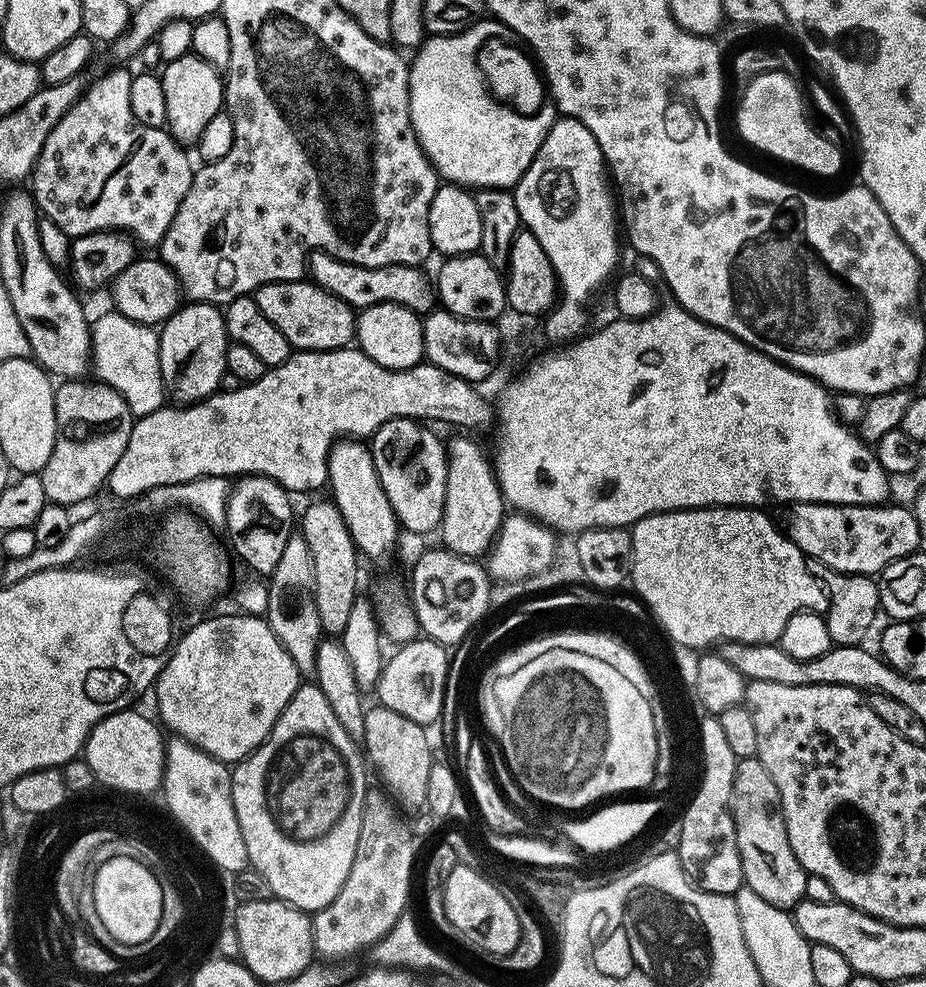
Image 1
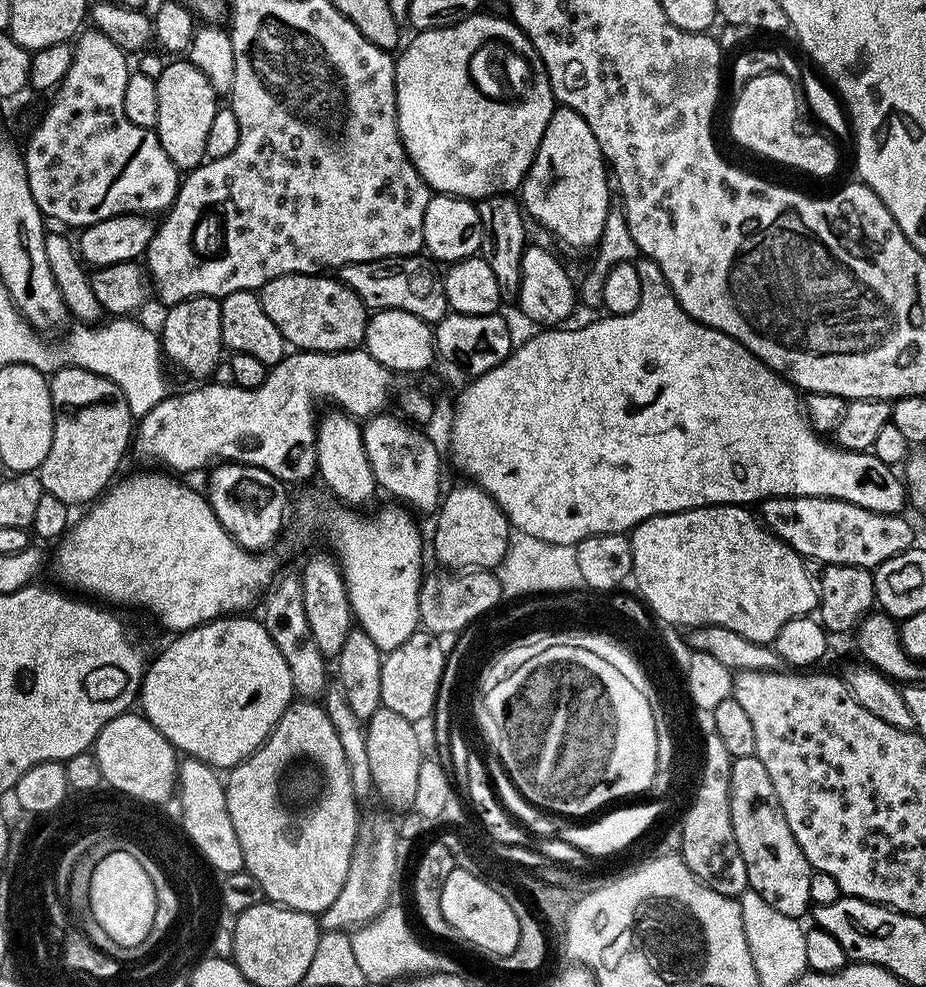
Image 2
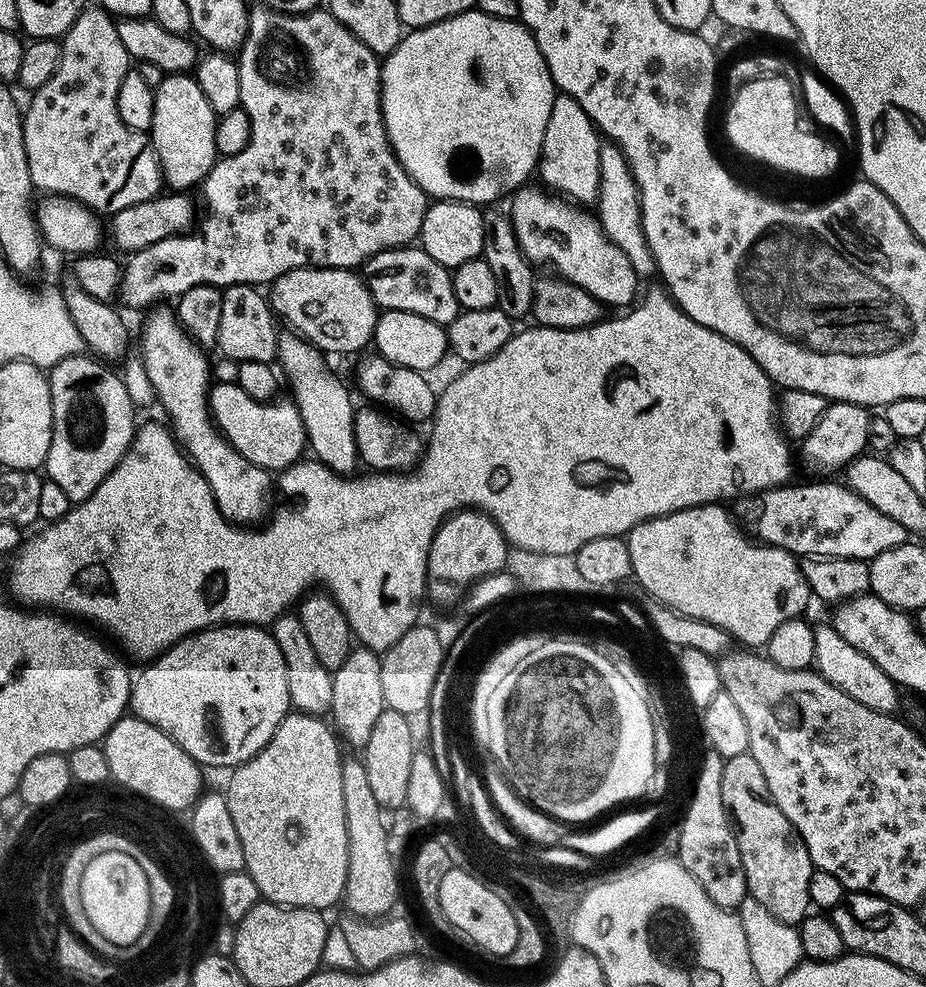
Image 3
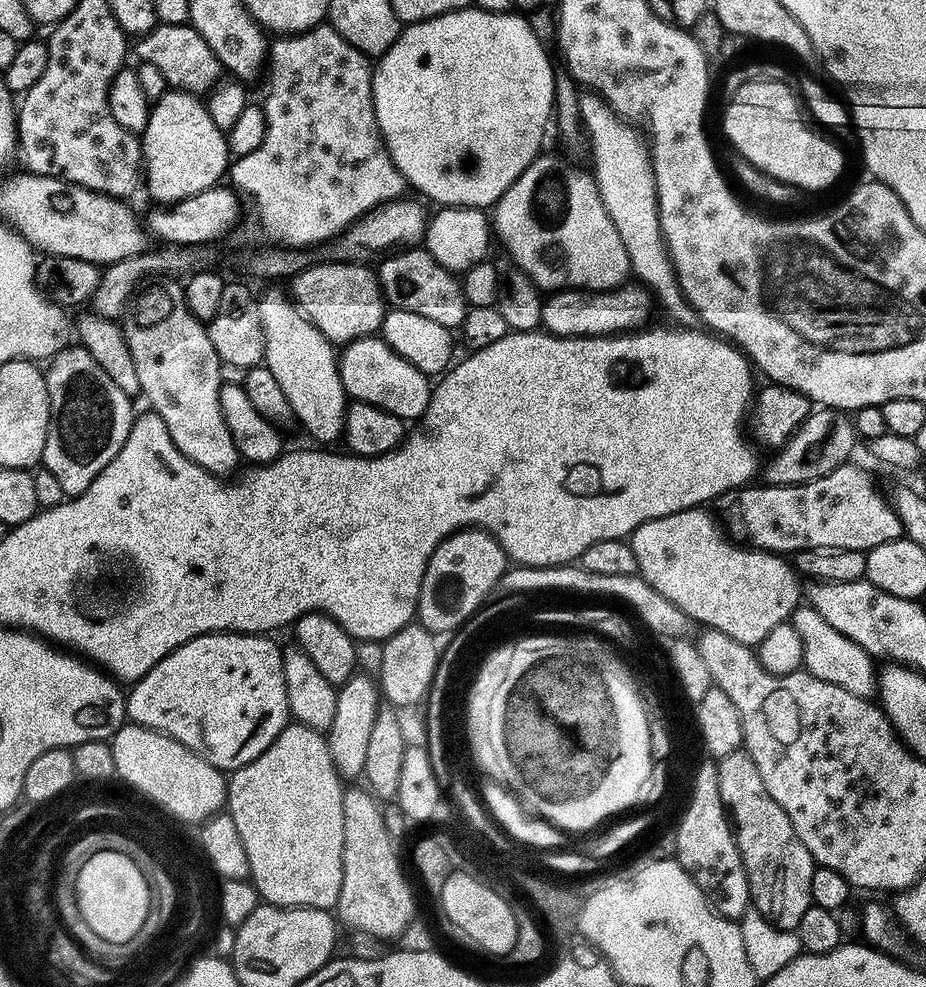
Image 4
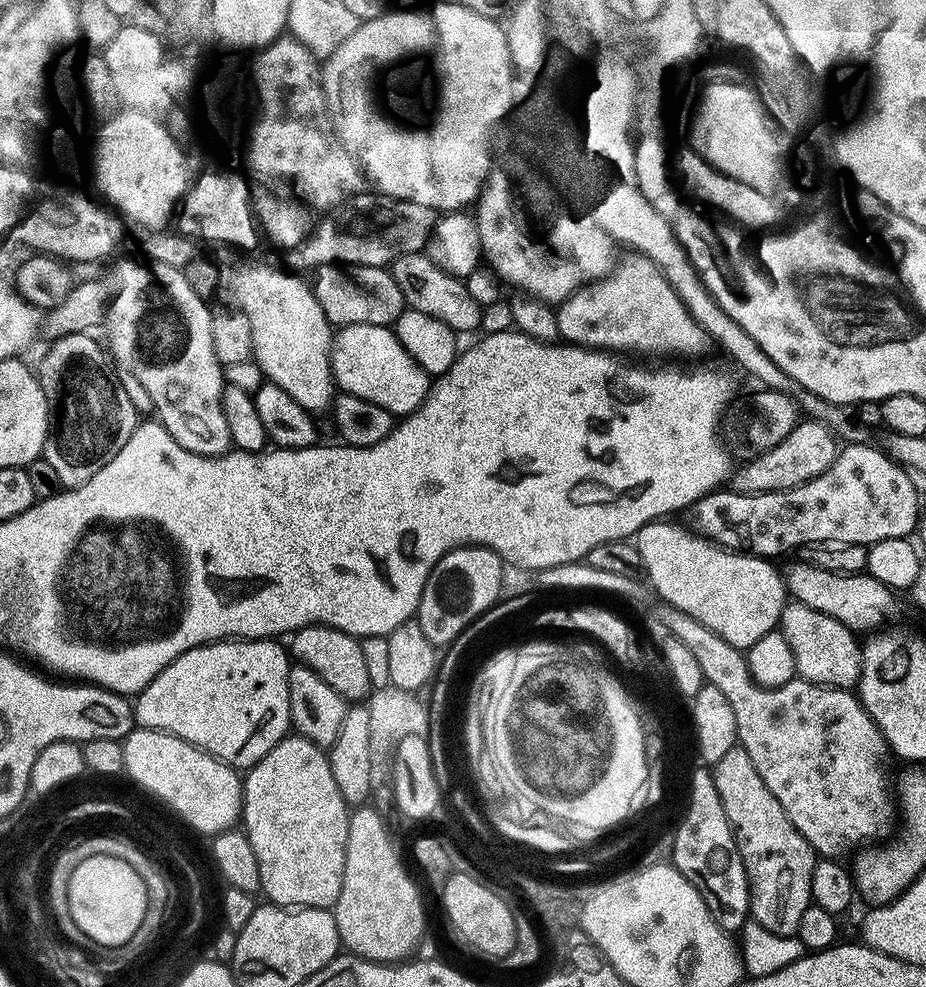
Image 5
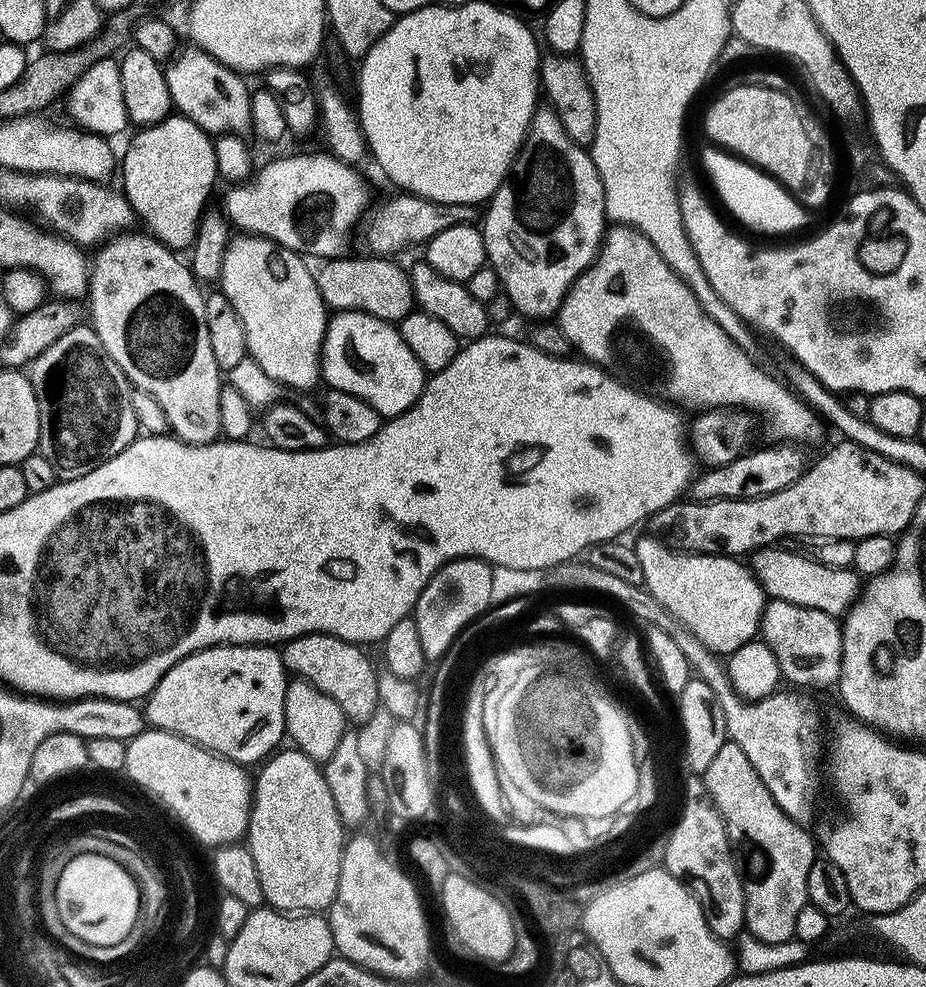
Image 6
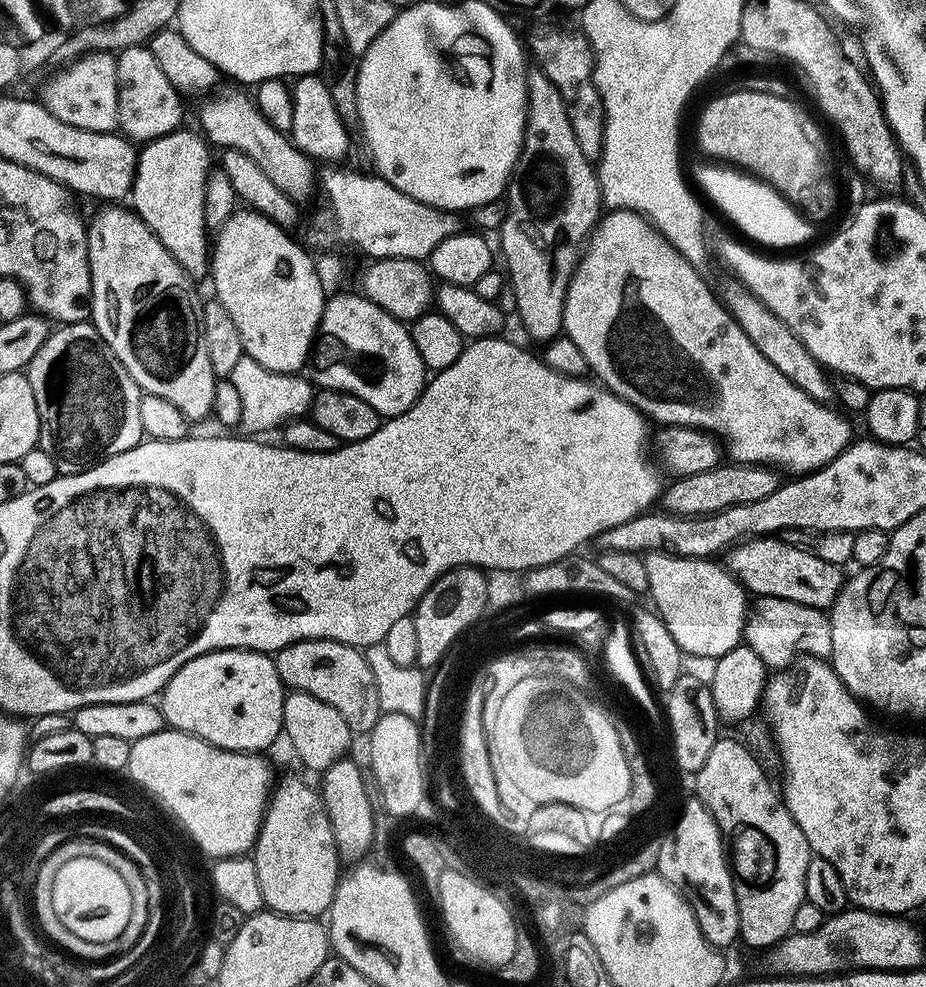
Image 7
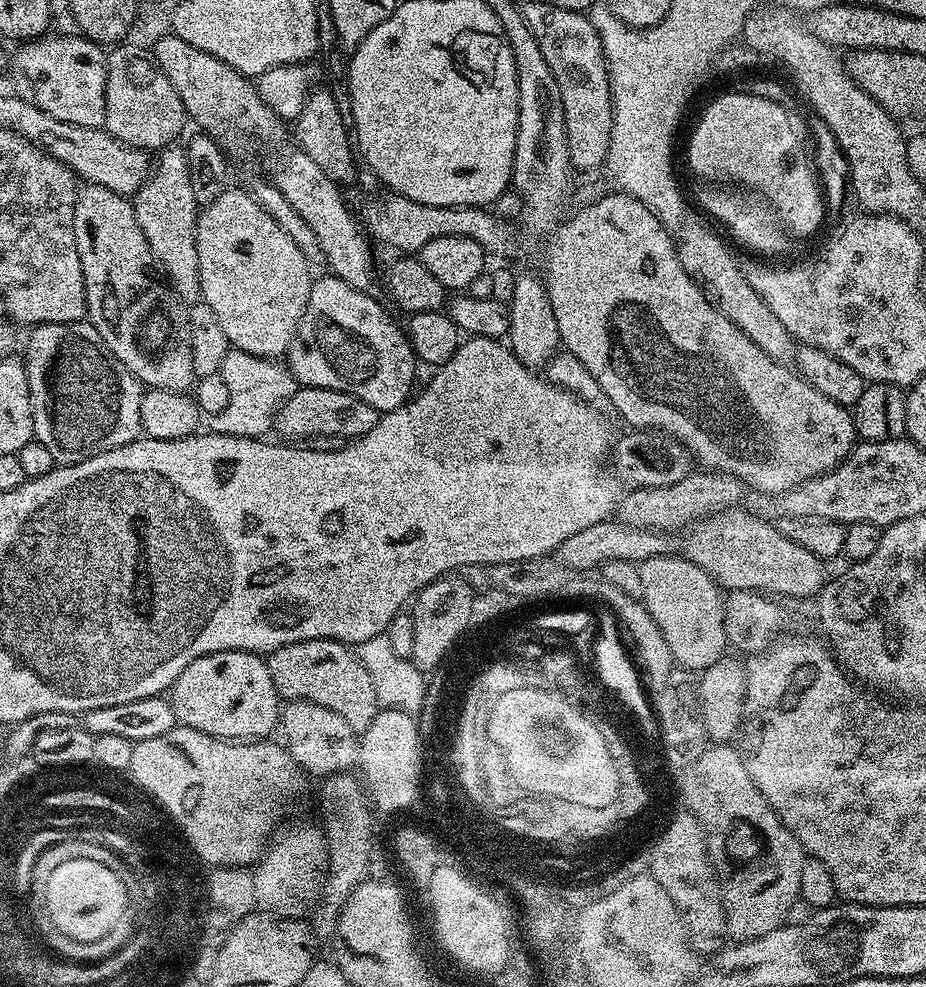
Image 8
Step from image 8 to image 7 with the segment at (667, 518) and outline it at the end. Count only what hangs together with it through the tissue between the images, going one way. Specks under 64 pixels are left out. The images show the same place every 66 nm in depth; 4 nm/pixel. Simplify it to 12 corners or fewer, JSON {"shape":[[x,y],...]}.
{"shape":[[721,462],[662,492],[674,516],[758,502],[782,483],[767,464]]}

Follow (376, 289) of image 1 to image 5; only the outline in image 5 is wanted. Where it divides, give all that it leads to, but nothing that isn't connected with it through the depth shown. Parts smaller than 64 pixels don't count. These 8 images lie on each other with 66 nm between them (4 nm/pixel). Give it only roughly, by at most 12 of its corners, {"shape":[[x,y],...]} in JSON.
{"shape":[[423,251],[390,271],[407,307],[457,334],[480,328],[464,280]]}

